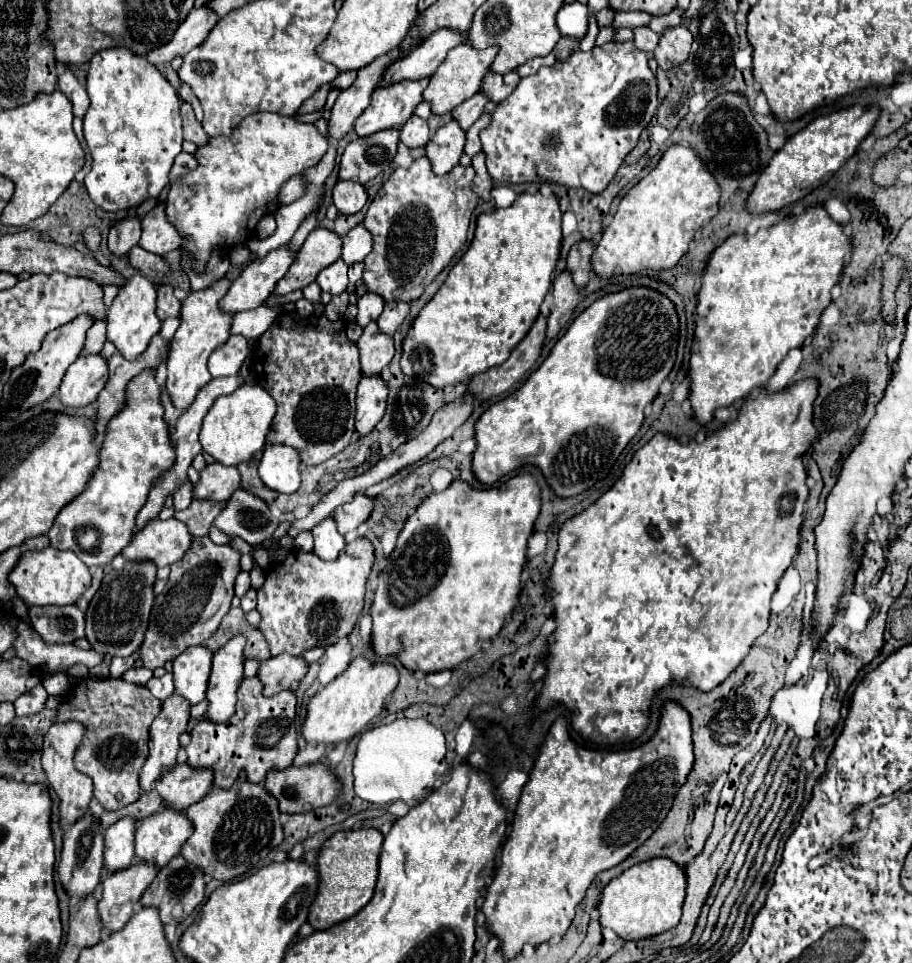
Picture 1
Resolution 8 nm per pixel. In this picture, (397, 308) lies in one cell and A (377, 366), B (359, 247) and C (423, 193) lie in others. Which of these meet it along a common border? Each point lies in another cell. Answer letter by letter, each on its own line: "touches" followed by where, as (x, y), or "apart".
A: touches (380, 330)
B: apart
C: touches (398, 300)

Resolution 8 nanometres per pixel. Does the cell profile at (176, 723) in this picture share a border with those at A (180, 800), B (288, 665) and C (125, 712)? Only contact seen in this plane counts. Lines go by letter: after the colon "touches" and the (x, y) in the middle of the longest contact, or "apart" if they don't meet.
A: touches (162, 773)
B: apart
C: touches (147, 749)

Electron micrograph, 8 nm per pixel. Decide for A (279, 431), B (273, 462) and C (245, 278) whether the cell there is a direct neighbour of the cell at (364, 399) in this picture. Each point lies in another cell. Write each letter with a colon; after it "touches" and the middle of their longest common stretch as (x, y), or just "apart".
A: touches (355, 407)
B: apart
C: apart

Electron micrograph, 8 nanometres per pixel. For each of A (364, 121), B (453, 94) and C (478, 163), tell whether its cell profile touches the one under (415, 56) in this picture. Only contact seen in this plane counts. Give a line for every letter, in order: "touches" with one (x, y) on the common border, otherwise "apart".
A: touches (404, 81)
B: touches (445, 56)
C: apart

